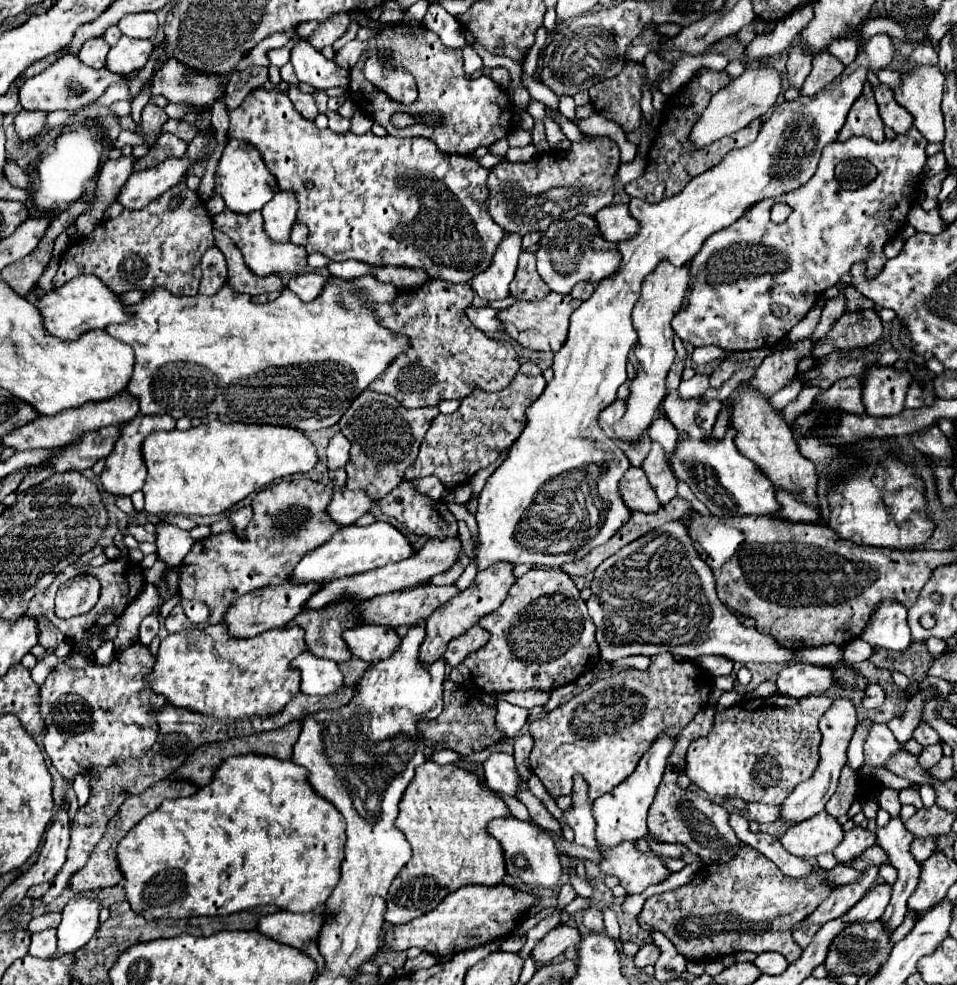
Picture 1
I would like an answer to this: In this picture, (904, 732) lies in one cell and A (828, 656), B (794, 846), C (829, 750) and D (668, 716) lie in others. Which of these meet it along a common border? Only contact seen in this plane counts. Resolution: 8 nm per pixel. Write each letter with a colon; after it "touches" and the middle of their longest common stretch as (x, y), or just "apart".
A: apart
B: apart
C: apart
D: apart

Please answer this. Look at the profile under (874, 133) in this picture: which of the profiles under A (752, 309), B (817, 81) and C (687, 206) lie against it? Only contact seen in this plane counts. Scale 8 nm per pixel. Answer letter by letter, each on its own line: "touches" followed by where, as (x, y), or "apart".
A: touches (863, 136)
B: apart
C: touches (849, 110)

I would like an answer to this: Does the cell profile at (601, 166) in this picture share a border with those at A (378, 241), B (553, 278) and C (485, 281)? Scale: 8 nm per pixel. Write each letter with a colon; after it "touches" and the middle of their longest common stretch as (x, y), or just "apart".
A: touches (487, 205)
B: touches (568, 218)
C: touches (514, 231)

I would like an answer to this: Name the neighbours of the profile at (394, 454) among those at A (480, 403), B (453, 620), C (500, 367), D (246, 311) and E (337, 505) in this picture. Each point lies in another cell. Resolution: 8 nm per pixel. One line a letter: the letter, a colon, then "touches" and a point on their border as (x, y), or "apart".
A: touches (419, 447)
B: apart
C: touches (399, 402)
D: touches (350, 403)
E: touches (361, 490)

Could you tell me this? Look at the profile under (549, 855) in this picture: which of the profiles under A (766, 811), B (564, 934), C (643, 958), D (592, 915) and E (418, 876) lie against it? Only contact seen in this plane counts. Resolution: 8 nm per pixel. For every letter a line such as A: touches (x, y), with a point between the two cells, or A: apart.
A: apart
B: apart
C: apart
D: apart
E: touches (497, 839)

